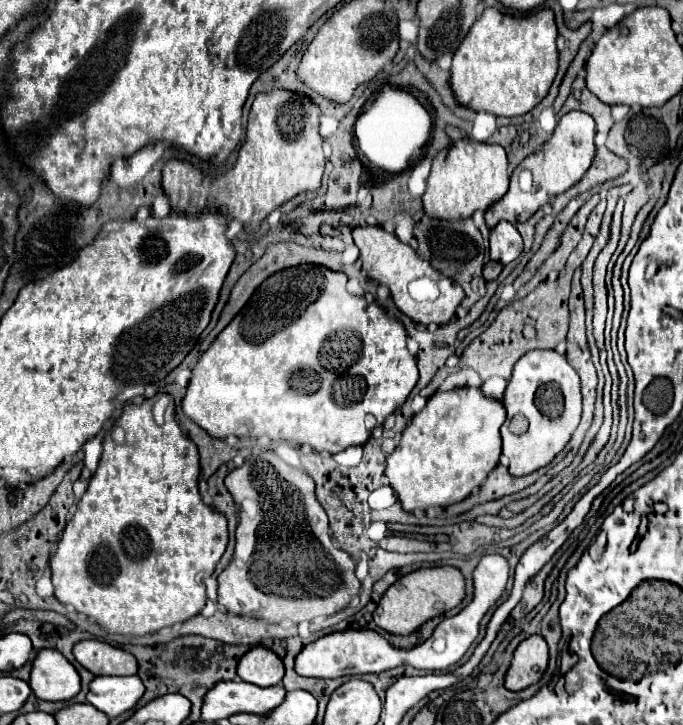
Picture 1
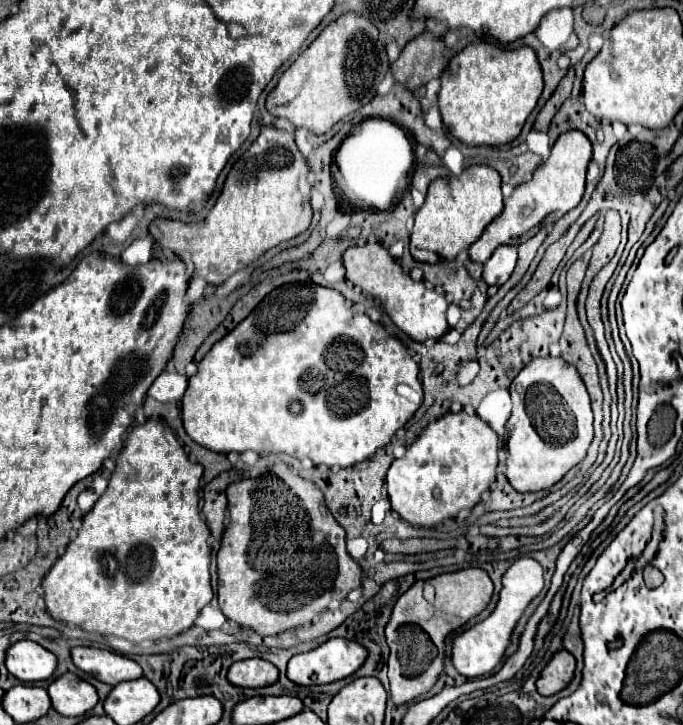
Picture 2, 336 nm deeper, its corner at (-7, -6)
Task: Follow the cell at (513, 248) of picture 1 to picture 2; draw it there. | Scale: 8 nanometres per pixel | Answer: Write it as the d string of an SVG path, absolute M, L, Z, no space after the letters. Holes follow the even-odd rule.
M499 246L491 258L485 262L485 268L483 268L483 280L491 286L491 284L505 284L513 272L517 264L517 250L513 246Z

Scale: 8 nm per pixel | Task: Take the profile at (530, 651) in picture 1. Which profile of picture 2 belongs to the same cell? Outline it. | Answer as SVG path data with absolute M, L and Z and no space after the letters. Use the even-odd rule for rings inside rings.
M567 650L555 652L537 680L539 694L553 696L559 690L563 690L571 682L573 670L575 670L575 658Z

